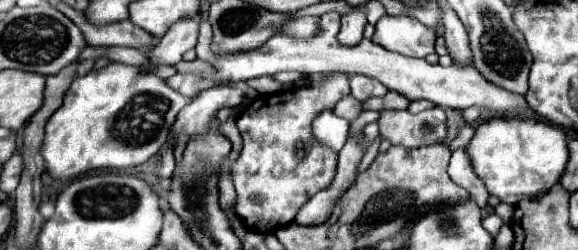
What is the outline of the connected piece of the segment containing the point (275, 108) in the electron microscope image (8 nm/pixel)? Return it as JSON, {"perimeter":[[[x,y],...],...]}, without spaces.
{"perimeter":[[[331,73],[329,79],[325,79],[321,85],[315,87],[299,87],[289,89],[273,95],[261,95],[253,99],[245,107],[245,111],[239,115],[237,127],[243,137],[243,149],[237,157],[237,161],[231,167],[231,179],[237,189],[237,215],[243,219],[243,223],[249,229],[261,231],[261,233],[273,233],[279,227],[285,227],[293,221],[301,205],[305,205],[317,191],[331,185],[335,177],[337,167],[337,155],[317,143],[311,131],[311,123],[323,109],[331,109],[339,99],[349,95],[349,79],[343,73]]]}

